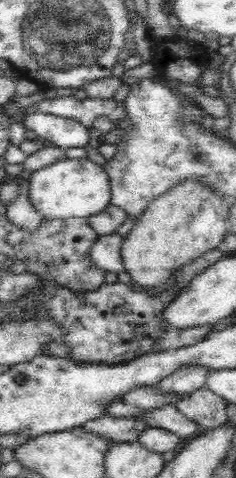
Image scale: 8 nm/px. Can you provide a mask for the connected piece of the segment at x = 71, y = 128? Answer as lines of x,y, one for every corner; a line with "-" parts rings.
40,111
26,115
23,127
33,131
40,143
53,143
63,151
68,148
85,148
90,140
89,128
79,122

